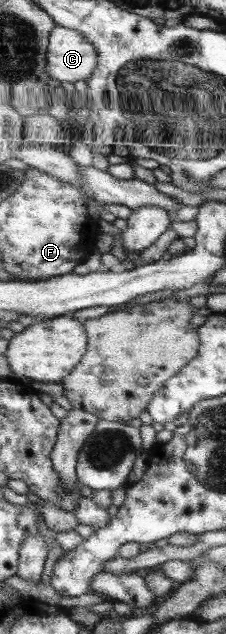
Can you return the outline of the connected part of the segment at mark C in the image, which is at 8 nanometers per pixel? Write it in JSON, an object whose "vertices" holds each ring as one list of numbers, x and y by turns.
{"vertices":[[57,25,49,42,46,73,55,80,85,82,98,68,99,50,82,33]]}

